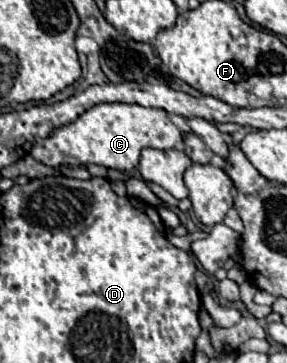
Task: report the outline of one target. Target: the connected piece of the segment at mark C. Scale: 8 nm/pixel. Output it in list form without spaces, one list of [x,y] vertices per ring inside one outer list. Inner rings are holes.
[[[101,103],[93,109],[85,111],[77,121],[59,127],[49,137],[41,139],[33,149],[31,155],[49,167],[61,165],[85,165],[95,163],[107,169],[119,169],[129,173],[133,167],[139,165],[141,149],[177,149],[183,143],[183,133],[173,125],[163,109],[141,107],[141,105],[127,105],[127,103]]]

